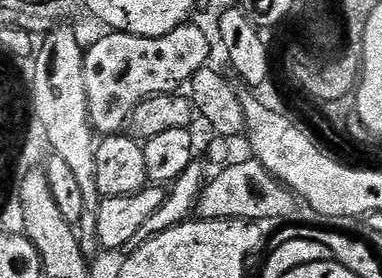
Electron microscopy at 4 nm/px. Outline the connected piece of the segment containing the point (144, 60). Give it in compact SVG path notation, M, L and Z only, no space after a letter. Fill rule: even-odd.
M192 21L166 33L166 37L153 39L119 33L104 34L108 35L102 36L82 55L89 121L101 136L123 132L134 109L142 101L183 88L180 86L191 81L198 69L210 63L211 45Z

